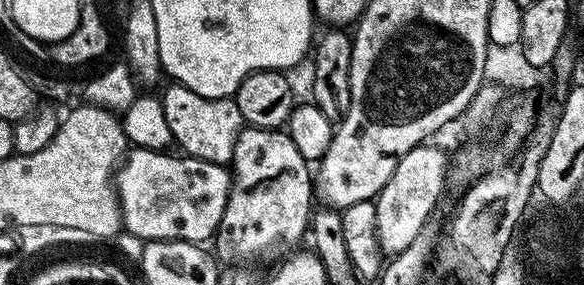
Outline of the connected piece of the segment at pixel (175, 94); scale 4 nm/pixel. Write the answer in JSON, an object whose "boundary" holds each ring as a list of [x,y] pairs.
{"boundary":[[[172,82],[168,86],[161,93],[161,103],[176,146],[179,145],[186,156],[195,156],[218,165],[228,164],[236,137],[245,123],[234,98],[205,99],[184,85]]]}

